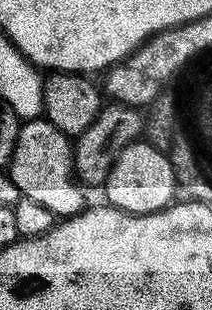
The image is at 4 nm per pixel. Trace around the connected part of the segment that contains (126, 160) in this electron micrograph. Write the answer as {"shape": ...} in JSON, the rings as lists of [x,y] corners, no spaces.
{"shape":[[[148,142],[129,143],[116,157],[104,184],[105,202],[133,215],[156,213],[175,202],[174,167],[167,152],[157,151]]]}

